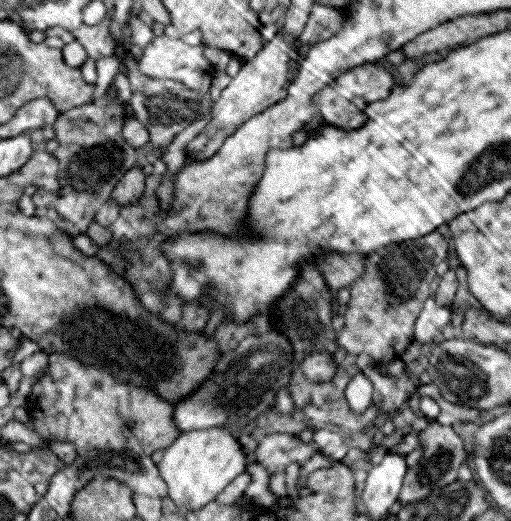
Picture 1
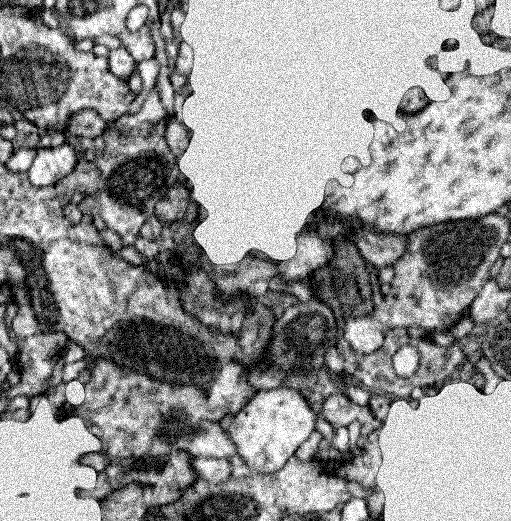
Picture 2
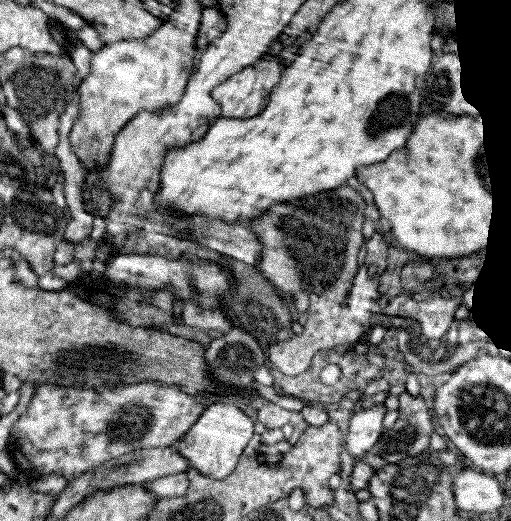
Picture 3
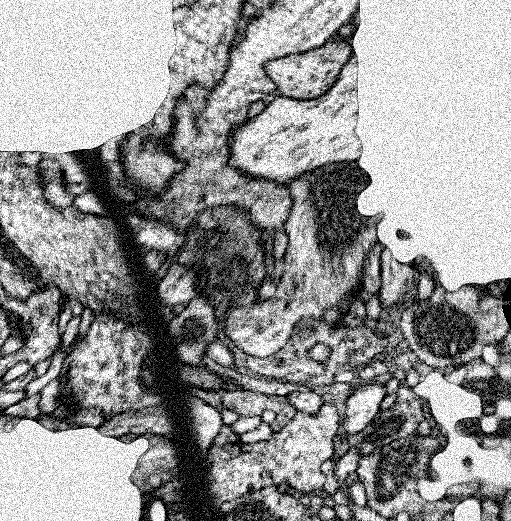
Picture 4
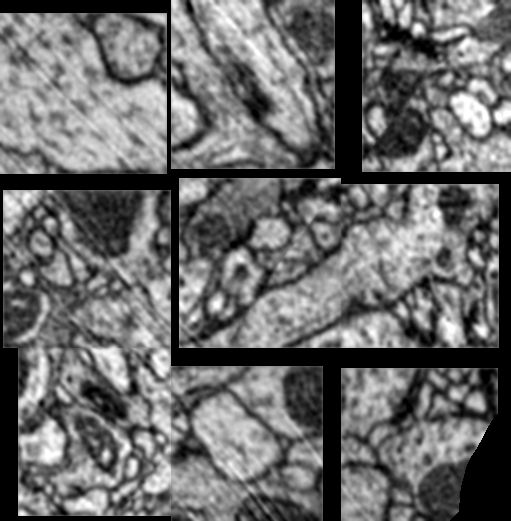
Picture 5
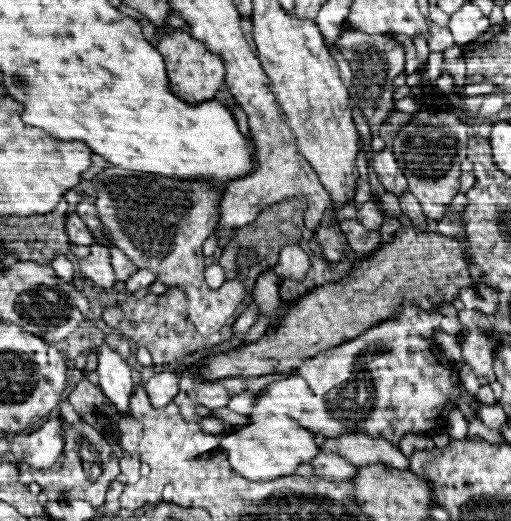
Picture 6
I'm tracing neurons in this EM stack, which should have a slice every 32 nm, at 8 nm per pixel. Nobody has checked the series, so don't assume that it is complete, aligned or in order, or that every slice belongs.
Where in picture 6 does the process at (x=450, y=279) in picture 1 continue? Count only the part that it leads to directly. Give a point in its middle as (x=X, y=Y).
(x=76, y=230)

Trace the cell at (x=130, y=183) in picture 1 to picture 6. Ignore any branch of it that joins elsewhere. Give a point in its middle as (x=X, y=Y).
(x=391, y=179)

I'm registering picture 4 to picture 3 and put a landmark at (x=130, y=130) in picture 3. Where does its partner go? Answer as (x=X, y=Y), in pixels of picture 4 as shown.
(x=184, y=97)

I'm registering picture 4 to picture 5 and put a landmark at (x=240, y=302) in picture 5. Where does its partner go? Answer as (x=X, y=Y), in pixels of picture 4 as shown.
(x=193, y=352)

